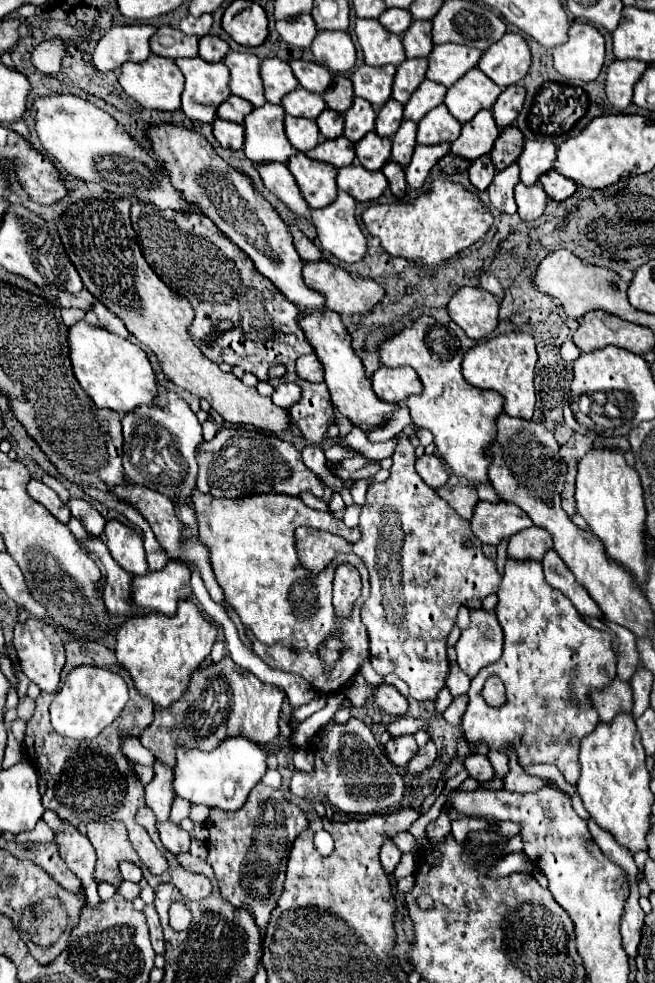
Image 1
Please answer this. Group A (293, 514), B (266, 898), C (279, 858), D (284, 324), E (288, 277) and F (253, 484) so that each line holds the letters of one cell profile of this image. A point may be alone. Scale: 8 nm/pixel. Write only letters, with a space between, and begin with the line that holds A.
A
B C
D
E
F

